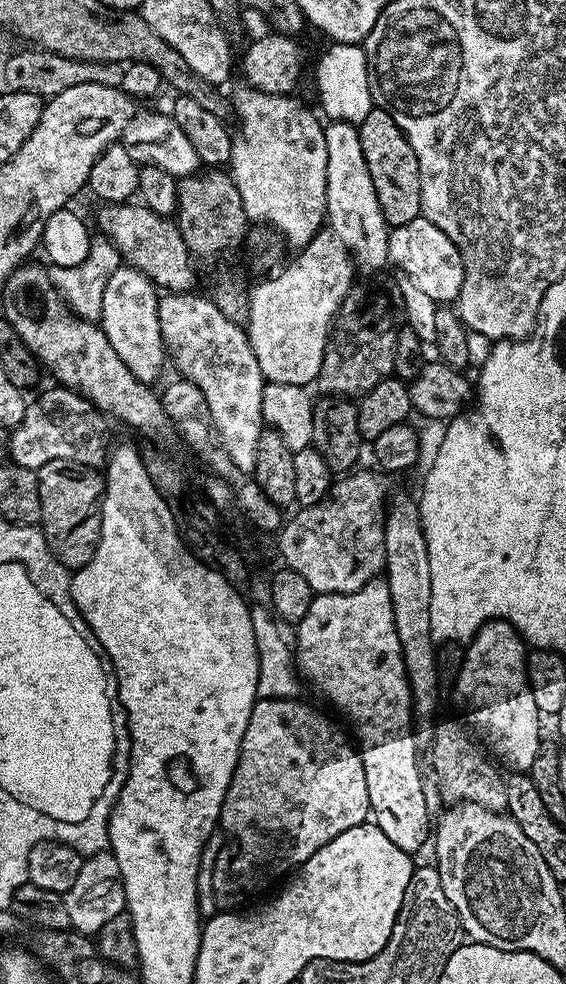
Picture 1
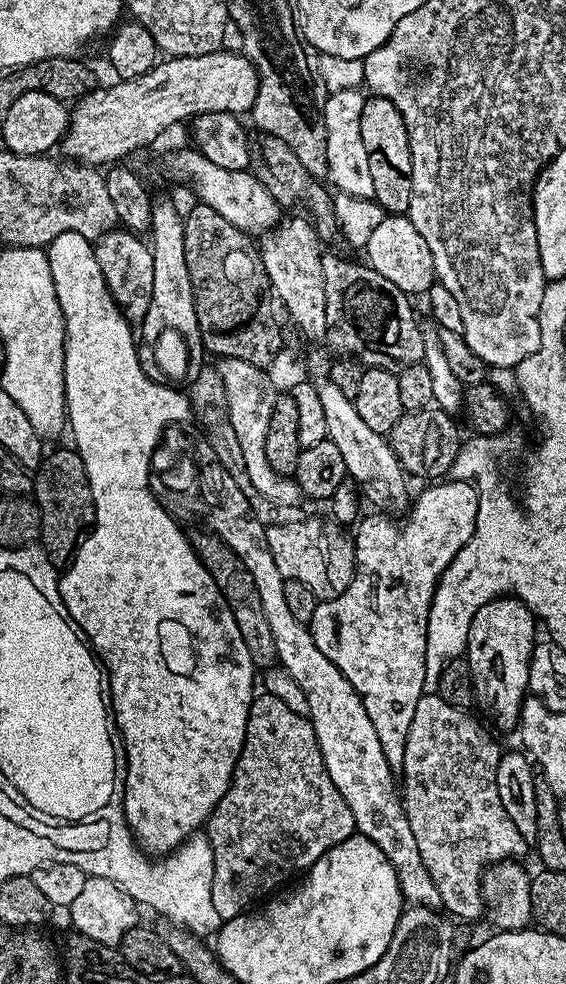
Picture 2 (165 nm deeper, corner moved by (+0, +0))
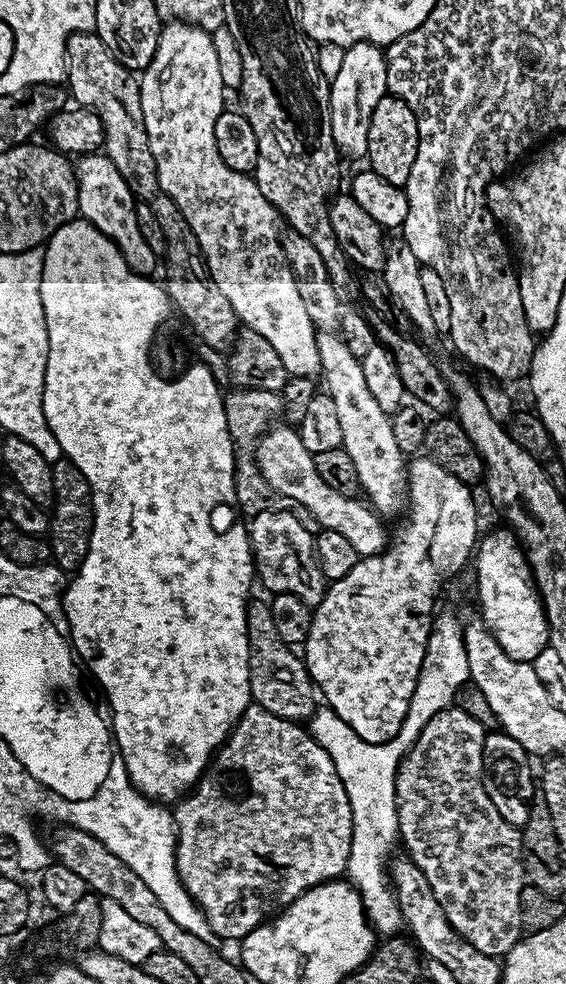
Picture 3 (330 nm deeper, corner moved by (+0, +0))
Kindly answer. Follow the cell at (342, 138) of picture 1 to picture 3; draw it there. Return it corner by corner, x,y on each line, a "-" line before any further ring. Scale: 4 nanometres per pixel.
352,44
344,49
342,66
338,74
330,82
330,126
334,134
334,142
341,153
348,156
368,155
368,139
370,138
370,118
374,118
374,106
389,95
386,82
386,52
379,44

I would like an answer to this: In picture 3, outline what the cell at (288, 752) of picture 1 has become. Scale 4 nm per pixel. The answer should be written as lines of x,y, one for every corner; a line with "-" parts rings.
255,702
249,704
242,718
232,727
228,739
221,748
217,748
209,765
200,777
199,785
186,796
181,796
174,804
176,817
176,869
180,875
182,886
190,894
192,901
199,906
208,924
225,942
239,942
250,930
265,923
273,914
293,904
303,892
324,883
343,877
348,870
350,858
350,842
352,841
352,807
350,798
346,798
346,790
342,786
342,778
338,778
338,770
334,770
334,762
330,762
330,754
318,746
307,727
294,720
283,720
278,714
270,714

